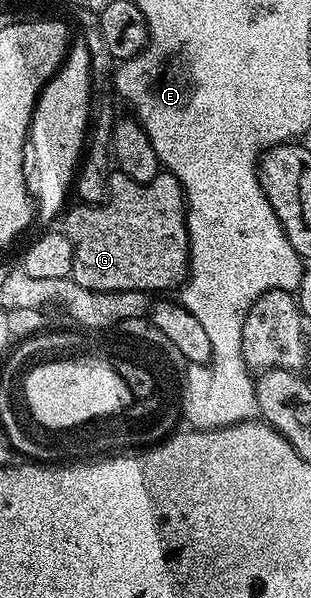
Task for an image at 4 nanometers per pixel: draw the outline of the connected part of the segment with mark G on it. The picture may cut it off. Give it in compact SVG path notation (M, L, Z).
M116 171L109 176L108 196L99 205L76 203L73 206L72 210L69 208L63 214L62 232L74 247L71 278L82 287L103 293L175 290L188 276L188 214L184 204L184 188L173 173L161 171L153 181L143 185Z

